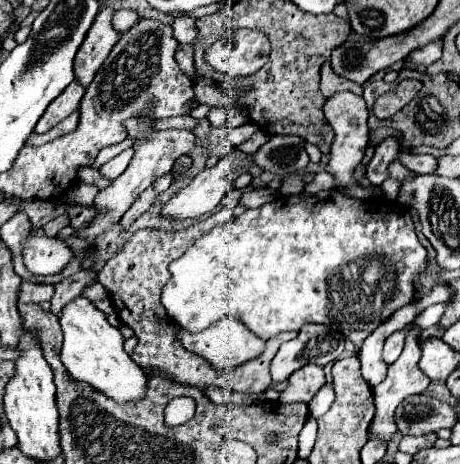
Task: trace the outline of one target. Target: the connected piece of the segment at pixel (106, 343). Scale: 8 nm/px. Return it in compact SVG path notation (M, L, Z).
M79 295L67 307L63 307L61 315L61 329L63 329L63 349L61 361L71 373L73 379L85 381L93 385L97 391L105 393L107 397L115 399L117 403L125 401L139 401L145 395L147 375L143 369L125 353L123 341L125 337L121 331L107 323L107 315L95 307L87 297Z

